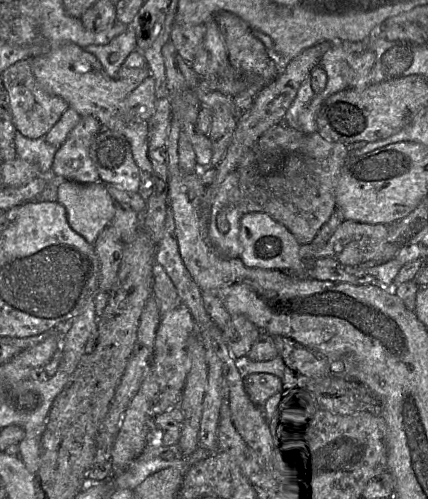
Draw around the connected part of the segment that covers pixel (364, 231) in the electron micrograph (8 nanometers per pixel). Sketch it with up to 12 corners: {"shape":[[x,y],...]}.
{"shape":[[345,220],[303,259],[357,266],[381,259],[389,225]]}

